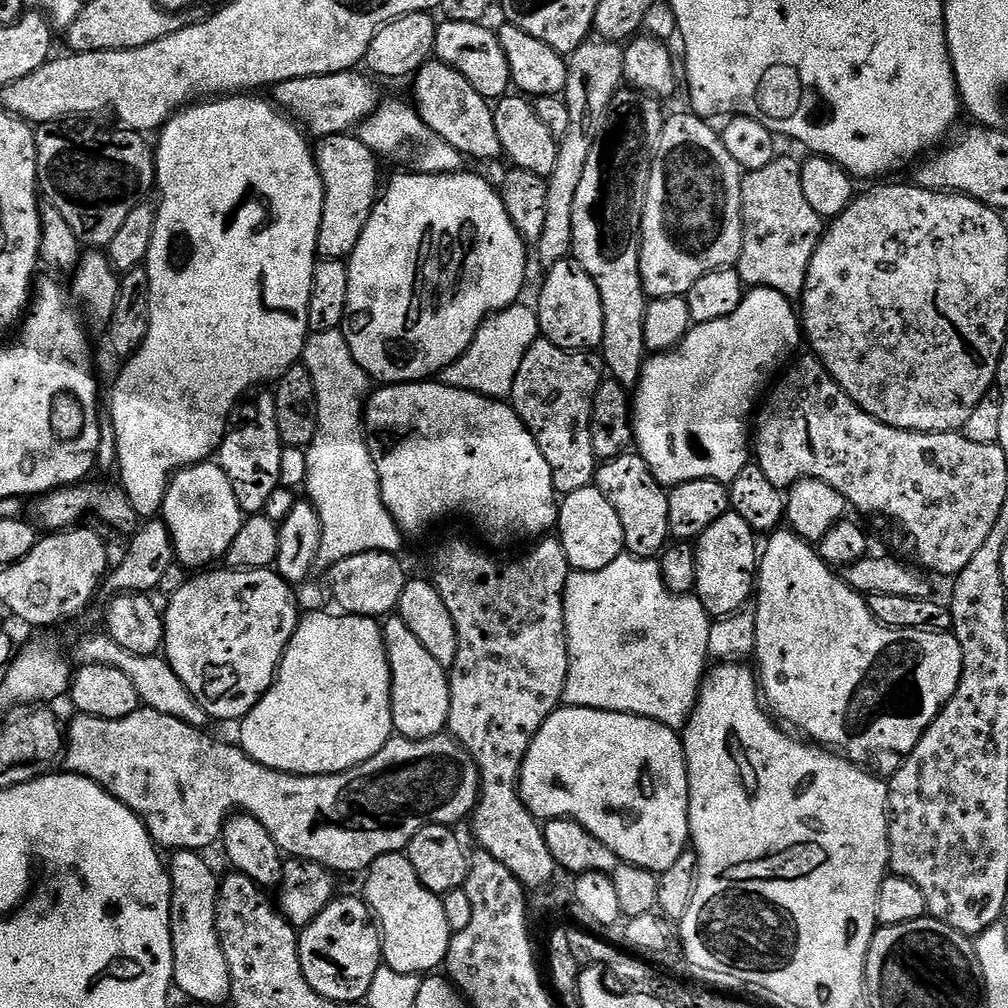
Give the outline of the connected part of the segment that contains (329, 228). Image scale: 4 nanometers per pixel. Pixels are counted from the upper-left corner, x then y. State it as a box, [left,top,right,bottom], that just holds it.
[314,134,381,261]

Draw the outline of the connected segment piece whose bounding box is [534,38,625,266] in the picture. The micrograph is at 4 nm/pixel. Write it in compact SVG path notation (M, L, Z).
M589 38L578 46L578 50L567 53L566 59L568 81L562 99L570 110L570 126L566 126L566 134L559 141L558 162L554 162L554 170L546 177L546 227L542 229L542 238L534 245L535 255L536 252L540 255L544 266L569 259L574 234L574 197L578 195L586 161L594 142L598 142L598 130L602 130L610 102L625 83L624 48L615 40Z

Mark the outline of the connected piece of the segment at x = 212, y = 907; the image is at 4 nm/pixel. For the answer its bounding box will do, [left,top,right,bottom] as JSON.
[170,851,232,1004]

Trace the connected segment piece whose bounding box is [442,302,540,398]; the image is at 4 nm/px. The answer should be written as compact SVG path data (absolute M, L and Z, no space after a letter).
M517 302L511 308L503 308L484 321L478 330L474 342L459 358L445 368L442 373L443 383L451 388L461 388L467 392L476 392L480 396L508 398L512 395L514 378L518 378L518 366L526 358L526 350L540 336L540 320L531 307L523 308Z

